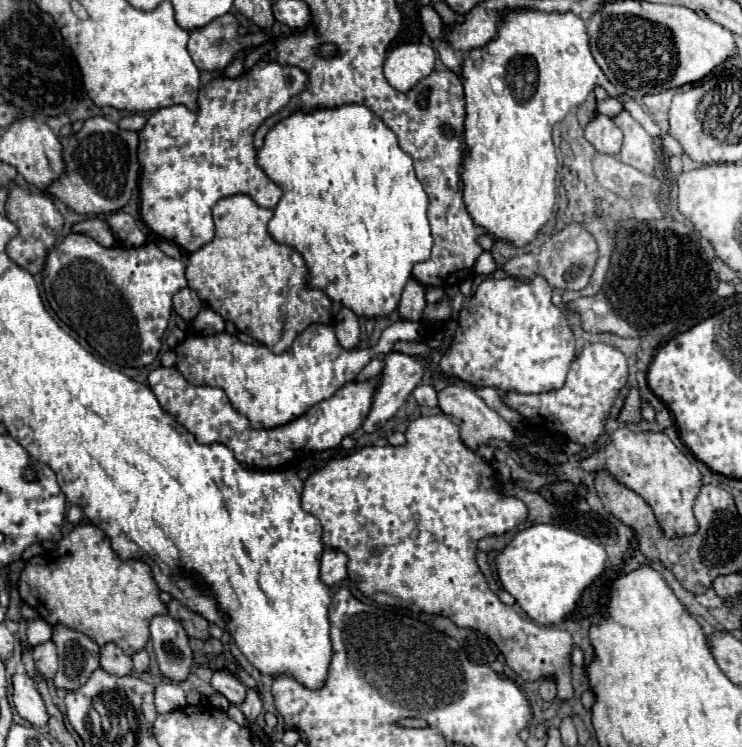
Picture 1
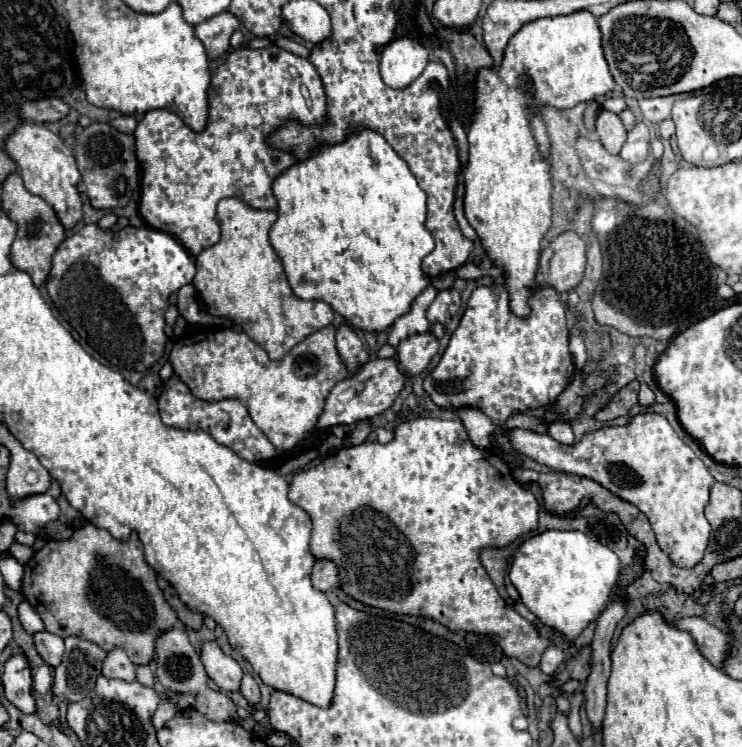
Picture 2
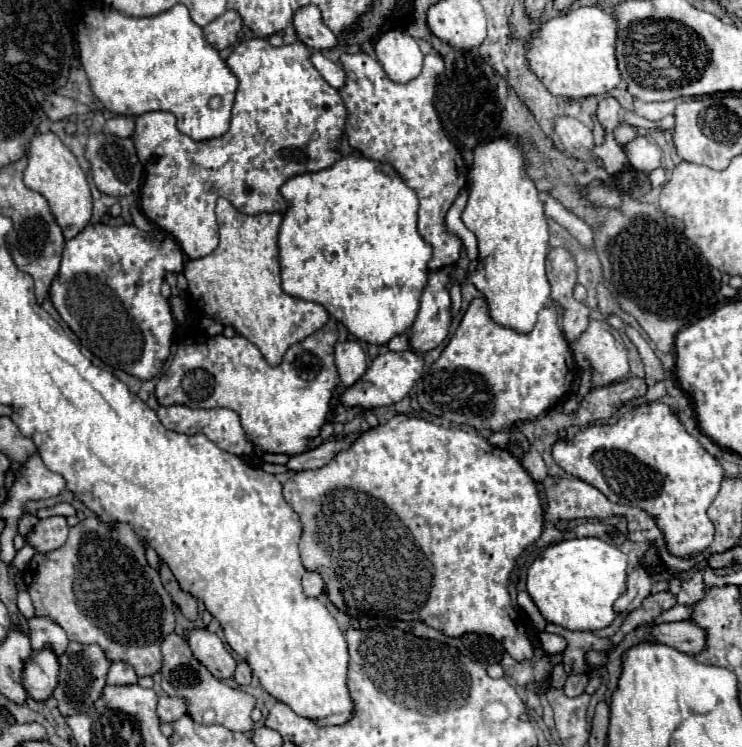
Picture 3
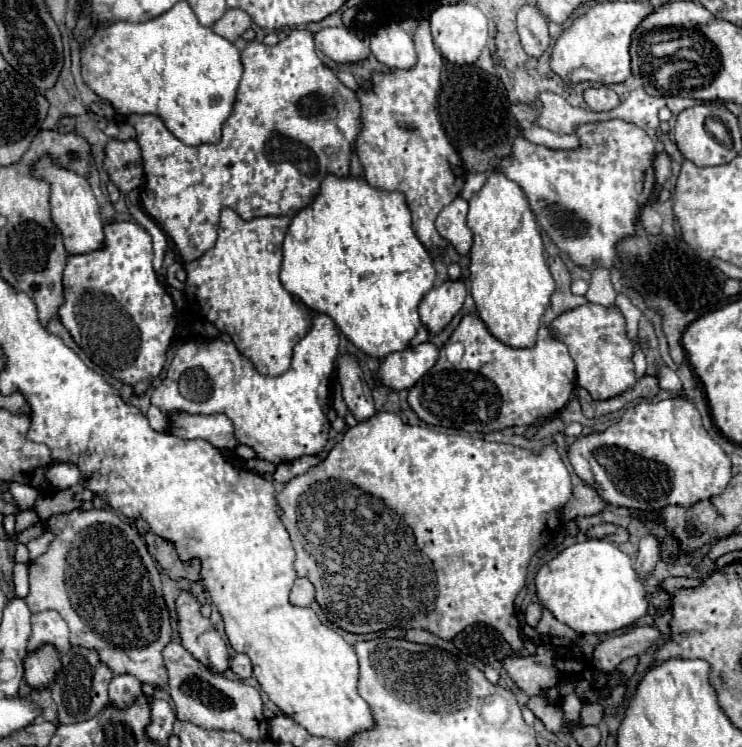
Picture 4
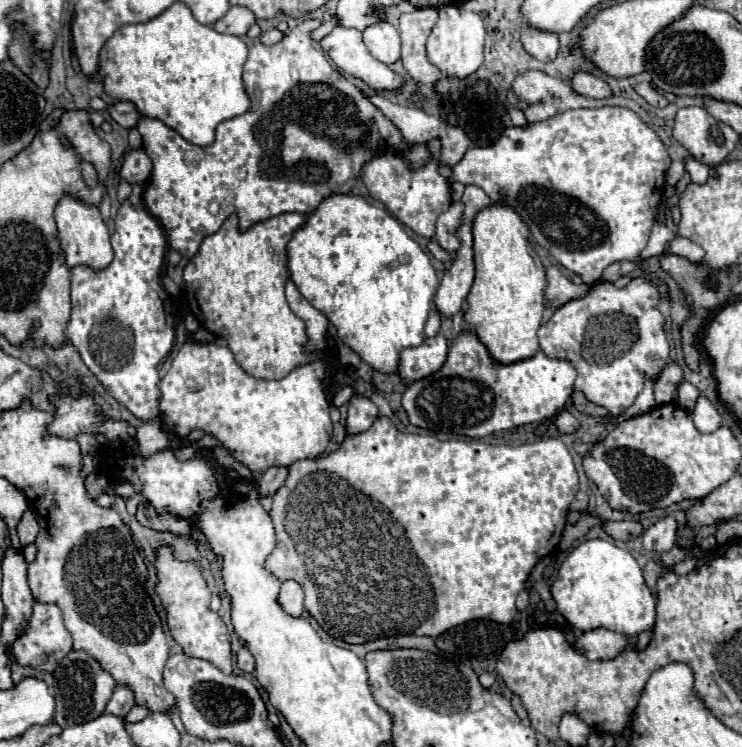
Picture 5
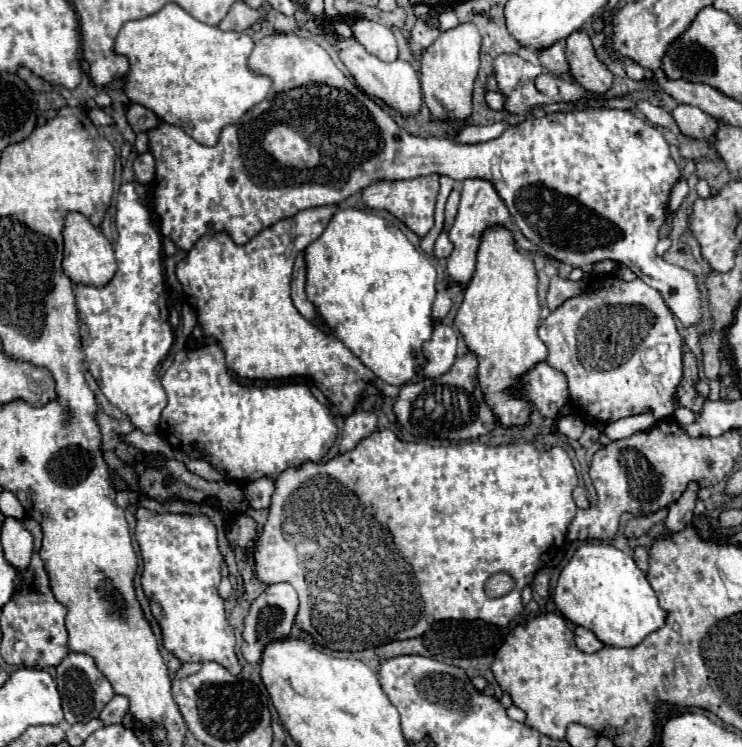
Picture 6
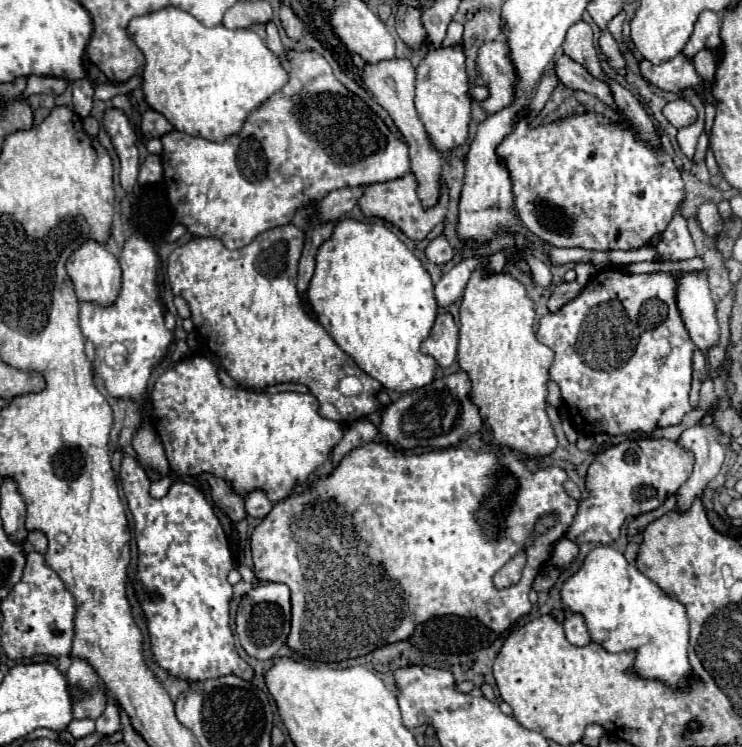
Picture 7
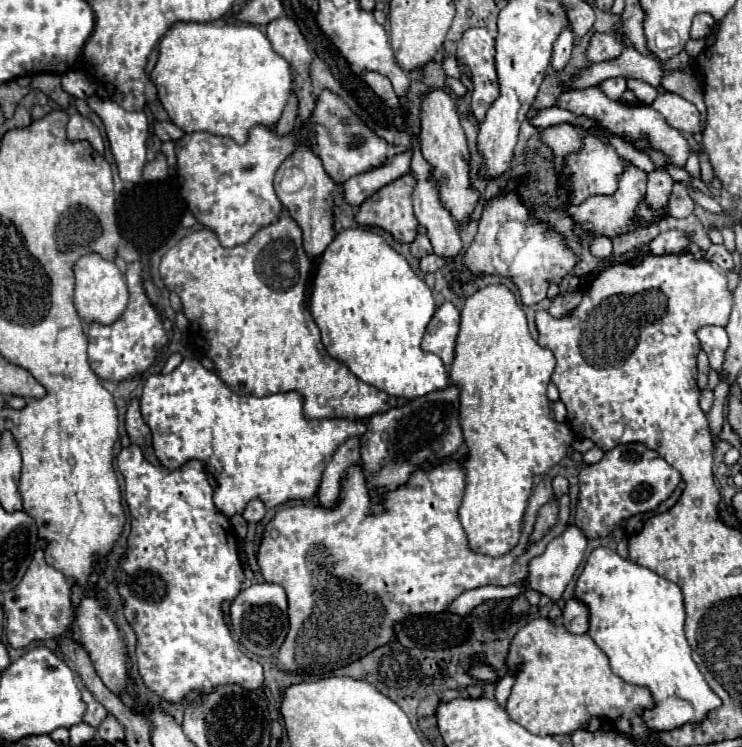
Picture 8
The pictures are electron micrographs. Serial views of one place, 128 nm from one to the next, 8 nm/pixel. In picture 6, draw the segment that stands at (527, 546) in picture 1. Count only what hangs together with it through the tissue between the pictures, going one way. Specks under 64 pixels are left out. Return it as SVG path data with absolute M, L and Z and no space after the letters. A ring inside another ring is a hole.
M590 542L576 550L560 572L554 604L570 622L592 630L602 644L616 648L640 644L650 632L664 626L666 620L666 612L658 606L646 574L634 564L632 556L608 542Z

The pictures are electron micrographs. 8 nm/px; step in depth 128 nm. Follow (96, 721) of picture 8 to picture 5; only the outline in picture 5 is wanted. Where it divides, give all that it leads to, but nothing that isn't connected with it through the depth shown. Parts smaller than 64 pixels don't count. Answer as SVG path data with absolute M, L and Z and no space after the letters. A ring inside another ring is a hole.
M72 650L60 666L54 670L54 698L56 698L56 716L54 722L62 728L72 724L84 724L104 714L104 708L116 688L114 678L100 668L100 664L86 652Z

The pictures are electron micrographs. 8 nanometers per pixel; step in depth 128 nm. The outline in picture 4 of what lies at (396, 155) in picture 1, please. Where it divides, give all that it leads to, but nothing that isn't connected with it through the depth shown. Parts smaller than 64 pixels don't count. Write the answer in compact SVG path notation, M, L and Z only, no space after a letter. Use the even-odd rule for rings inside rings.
M326 176L316 200L300 210L284 240L284 260L280 280L284 288L298 296L308 308L328 314L340 332L364 354L384 360L388 354L406 350L422 326L418 304L434 286L436 270L432 258L412 230L410 210L398 192L382 192L362 178Z

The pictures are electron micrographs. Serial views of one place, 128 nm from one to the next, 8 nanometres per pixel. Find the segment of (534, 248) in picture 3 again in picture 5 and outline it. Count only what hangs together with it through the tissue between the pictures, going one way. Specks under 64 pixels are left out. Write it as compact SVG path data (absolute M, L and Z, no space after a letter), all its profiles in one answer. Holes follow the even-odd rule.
M492 204L480 210L474 218L474 260L476 260L476 278L472 290L466 298L468 310L464 312L464 320L472 326L478 340L486 346L490 356L498 364L512 364L526 358L532 358L540 346L536 330L540 328L542 310L544 310L544 290L546 290L546 274L544 266L534 254L534 248L528 240L528 226L520 220L520 216L508 208L506 204Z

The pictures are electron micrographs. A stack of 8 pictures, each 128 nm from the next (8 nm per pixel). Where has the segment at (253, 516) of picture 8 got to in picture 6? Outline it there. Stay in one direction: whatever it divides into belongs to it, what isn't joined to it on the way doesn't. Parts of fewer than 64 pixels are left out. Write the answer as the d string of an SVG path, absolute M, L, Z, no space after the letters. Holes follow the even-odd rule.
M260 478L256 482L246 484L244 494L246 494L246 500L248 500L250 508L254 508L254 510L268 508L270 506L270 498L274 494L274 482L268 480L268 478Z

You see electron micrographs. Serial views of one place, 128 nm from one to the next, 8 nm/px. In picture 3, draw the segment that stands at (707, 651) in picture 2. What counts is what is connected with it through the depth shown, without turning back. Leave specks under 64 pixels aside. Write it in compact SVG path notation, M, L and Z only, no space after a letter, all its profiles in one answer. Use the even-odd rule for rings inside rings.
M670 622L670 624L656 624L650 630L654 642L666 644L670 648L676 648L684 654L698 654L704 650L706 634L702 628L698 628L694 622Z

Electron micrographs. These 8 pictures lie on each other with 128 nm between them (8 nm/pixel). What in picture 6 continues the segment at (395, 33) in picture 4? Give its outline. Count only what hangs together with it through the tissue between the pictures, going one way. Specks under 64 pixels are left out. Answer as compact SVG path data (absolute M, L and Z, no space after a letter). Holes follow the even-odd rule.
M356 18L352 24L354 38L376 58L392 62L398 58L398 44L392 30L380 22L368 18Z

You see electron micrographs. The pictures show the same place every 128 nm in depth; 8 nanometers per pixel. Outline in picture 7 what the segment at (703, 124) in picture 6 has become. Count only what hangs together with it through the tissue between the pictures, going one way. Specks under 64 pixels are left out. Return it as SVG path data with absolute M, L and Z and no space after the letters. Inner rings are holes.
M684 98L666 102L666 106L662 108L662 114L666 116L666 120L672 126L690 126L696 122L696 116L698 116L696 108L690 102L686 102Z

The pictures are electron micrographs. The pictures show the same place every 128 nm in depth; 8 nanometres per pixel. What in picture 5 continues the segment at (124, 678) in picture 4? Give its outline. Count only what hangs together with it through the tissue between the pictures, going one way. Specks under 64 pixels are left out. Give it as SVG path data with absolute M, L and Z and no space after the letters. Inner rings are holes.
M116 686L112 698L110 698L108 706L106 706L106 712L124 718L130 712L132 706L134 706L134 694L126 686Z

